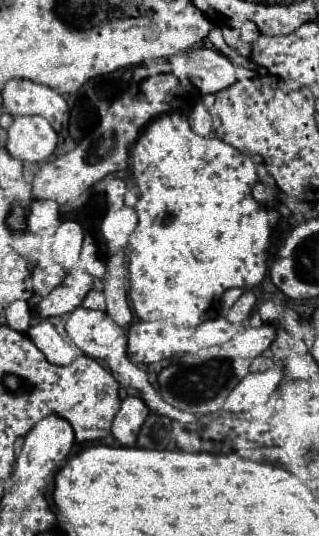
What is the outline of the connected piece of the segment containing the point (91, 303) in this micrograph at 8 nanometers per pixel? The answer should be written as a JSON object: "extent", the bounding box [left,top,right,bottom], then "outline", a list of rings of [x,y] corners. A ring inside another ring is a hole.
{"extent":[81,289,105,311],"outline":[[[91,289],[91,291],[85,295],[81,307],[85,307],[85,309],[101,309],[101,311],[103,311],[103,309],[105,309],[105,297],[103,297],[103,293]]]}

